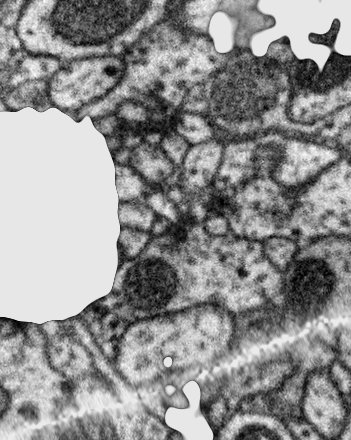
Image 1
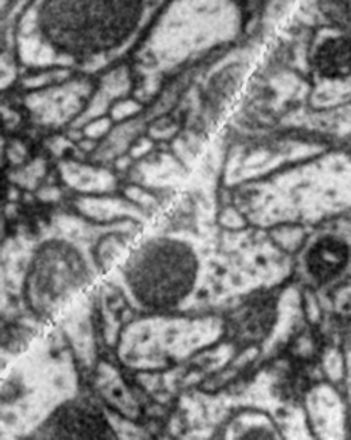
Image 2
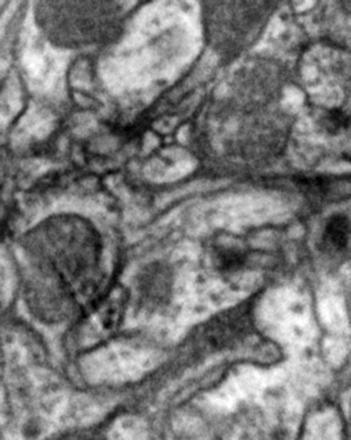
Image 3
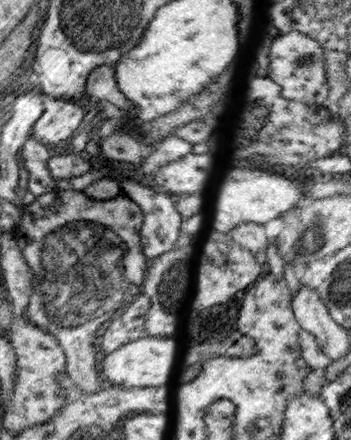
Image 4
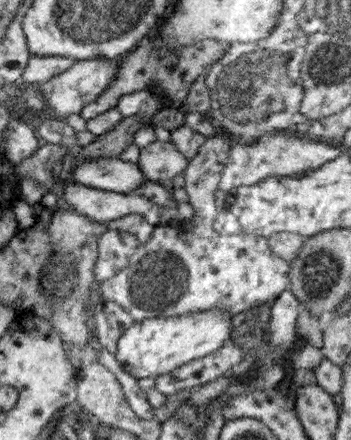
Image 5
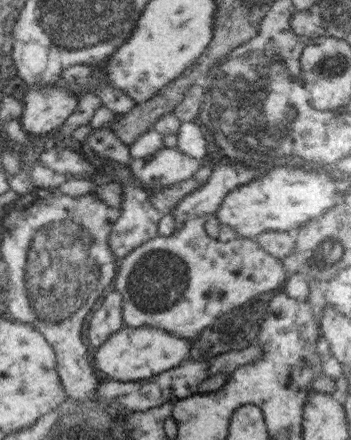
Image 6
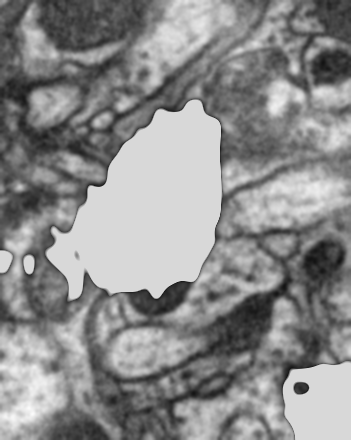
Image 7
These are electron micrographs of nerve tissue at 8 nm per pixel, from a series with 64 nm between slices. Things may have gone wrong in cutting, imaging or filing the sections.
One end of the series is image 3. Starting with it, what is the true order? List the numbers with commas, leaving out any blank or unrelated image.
3, 4, 6, 7, 2, 5, 1

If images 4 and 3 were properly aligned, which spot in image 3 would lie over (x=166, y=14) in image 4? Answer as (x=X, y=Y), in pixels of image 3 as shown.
(x=148, y=10)

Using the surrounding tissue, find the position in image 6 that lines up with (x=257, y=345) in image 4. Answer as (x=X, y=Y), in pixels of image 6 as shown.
(x=278, y=350)

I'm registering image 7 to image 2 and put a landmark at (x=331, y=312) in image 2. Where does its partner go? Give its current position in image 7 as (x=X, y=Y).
(x=326, y=319)

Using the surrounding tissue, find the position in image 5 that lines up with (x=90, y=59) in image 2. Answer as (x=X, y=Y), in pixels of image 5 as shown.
(x=95, y=52)

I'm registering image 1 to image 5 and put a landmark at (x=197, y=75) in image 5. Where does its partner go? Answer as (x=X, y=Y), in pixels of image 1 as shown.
(x=188, y=79)

